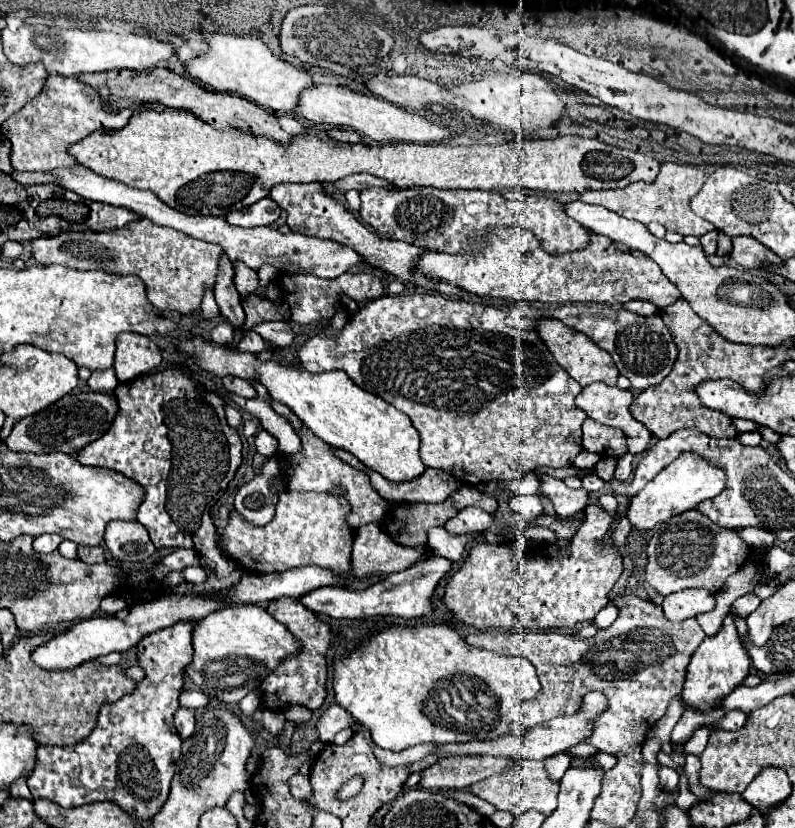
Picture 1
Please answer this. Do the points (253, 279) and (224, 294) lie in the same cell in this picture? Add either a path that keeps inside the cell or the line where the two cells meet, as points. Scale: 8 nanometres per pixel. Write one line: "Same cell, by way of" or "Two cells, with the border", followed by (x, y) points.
Two cells, with the border (235, 264), (234, 285), (235, 288), (239, 291), (240, 297)

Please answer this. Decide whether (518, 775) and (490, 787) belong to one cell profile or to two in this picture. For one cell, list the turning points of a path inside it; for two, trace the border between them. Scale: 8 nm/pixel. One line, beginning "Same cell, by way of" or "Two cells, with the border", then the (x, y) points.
Same cell, by way of (504, 778)

